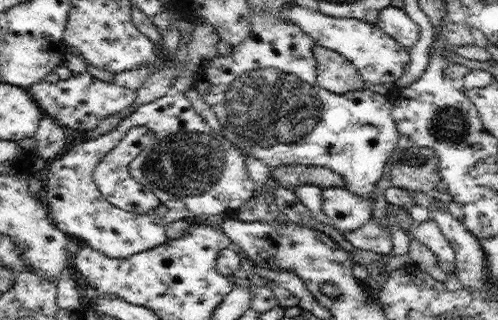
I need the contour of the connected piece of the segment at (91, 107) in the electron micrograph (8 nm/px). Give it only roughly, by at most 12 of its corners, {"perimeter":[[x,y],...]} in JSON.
{"perimeter":[[86,71],[29,86],[46,116],[96,129],[137,96]]}

